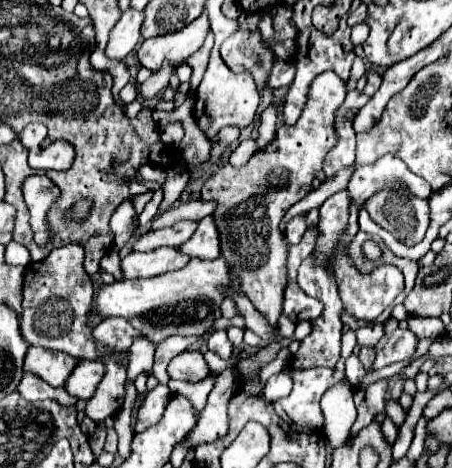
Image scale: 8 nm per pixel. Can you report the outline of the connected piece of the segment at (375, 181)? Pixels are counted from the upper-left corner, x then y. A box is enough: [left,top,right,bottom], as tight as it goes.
[348,154,432,204]

